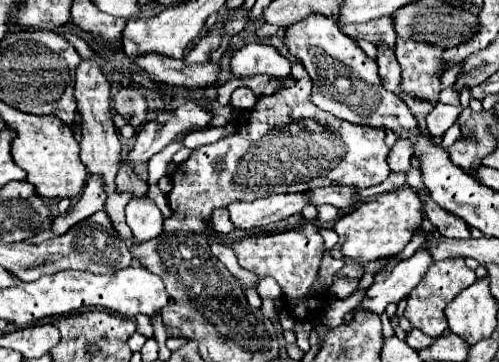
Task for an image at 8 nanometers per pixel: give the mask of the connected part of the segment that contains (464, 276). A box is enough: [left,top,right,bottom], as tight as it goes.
[403,259,475,337]

